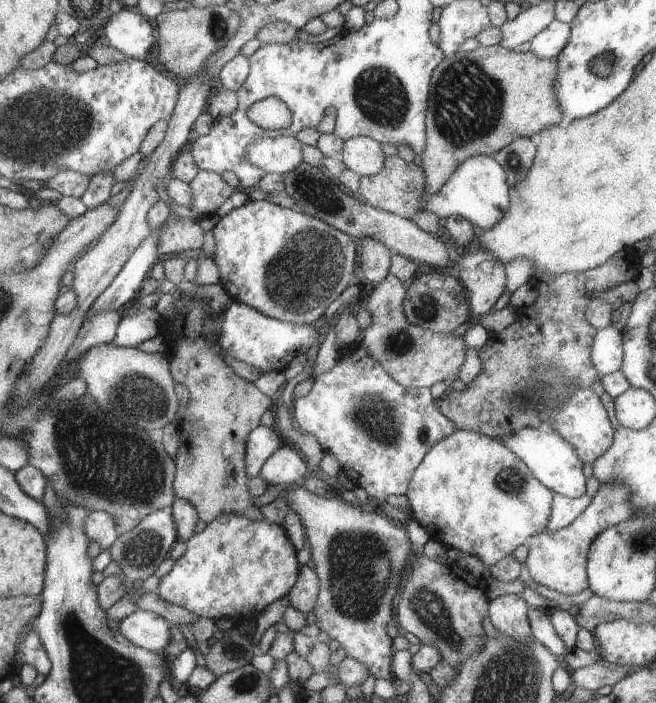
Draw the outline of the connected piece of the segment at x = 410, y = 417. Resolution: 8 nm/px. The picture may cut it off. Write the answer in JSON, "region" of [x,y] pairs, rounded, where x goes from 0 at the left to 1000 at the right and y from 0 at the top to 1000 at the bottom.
{"region":[[[544,486],[538,491],[530,511],[517,511],[502,529],[474,539],[470,555],[460,563],[445,568],[444,590],[454,610],[482,620],[494,643],[515,651],[521,670],[540,691],[555,694],[564,707],[582,717],[595,704],[617,704],[649,644],[698,610],[689,597],[668,586],[655,552],[623,553],[613,549],[553,492]]]}

